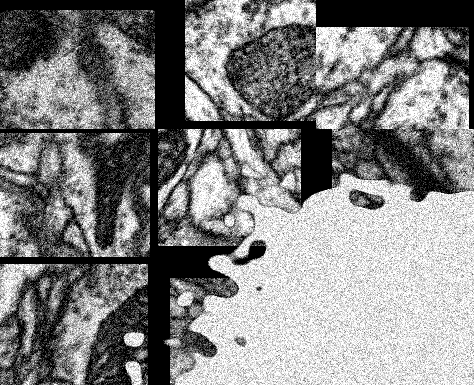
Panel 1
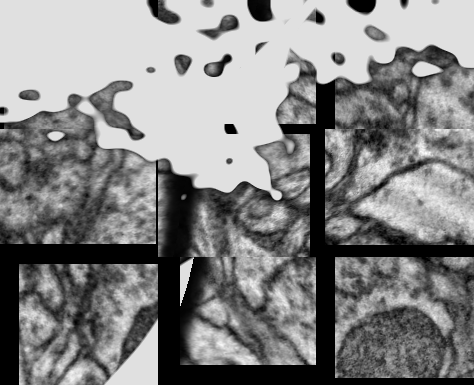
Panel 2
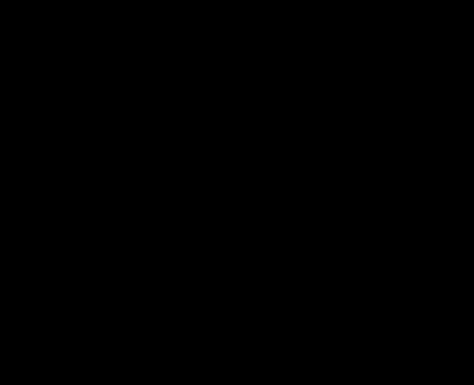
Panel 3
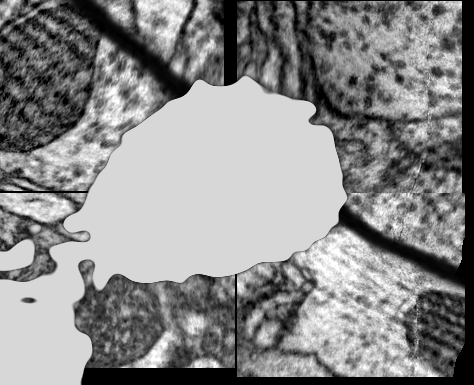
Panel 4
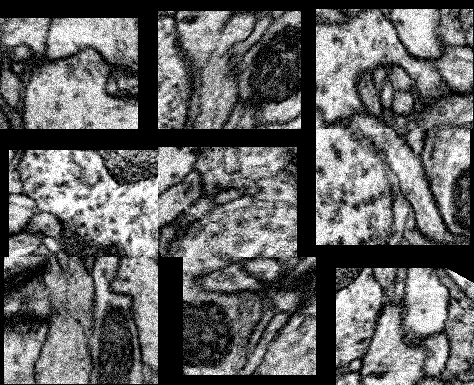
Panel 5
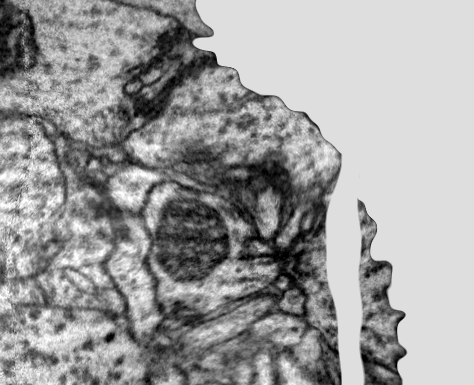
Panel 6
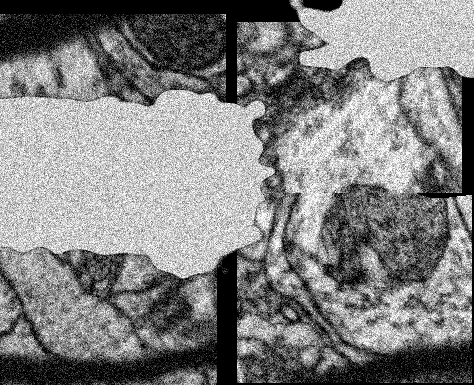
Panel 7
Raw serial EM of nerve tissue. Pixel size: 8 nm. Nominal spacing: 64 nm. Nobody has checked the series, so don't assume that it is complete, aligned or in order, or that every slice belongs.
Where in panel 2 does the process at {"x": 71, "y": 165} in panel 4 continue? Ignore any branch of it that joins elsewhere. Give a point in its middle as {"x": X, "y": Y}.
{"x": 384, "y": 274}

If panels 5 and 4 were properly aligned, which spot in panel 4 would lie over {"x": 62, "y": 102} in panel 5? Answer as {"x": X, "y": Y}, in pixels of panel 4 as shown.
{"x": 350, "y": 255}

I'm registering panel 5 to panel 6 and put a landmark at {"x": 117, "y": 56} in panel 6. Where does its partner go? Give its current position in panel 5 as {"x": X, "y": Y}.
{"x": 122, "y": 123}

